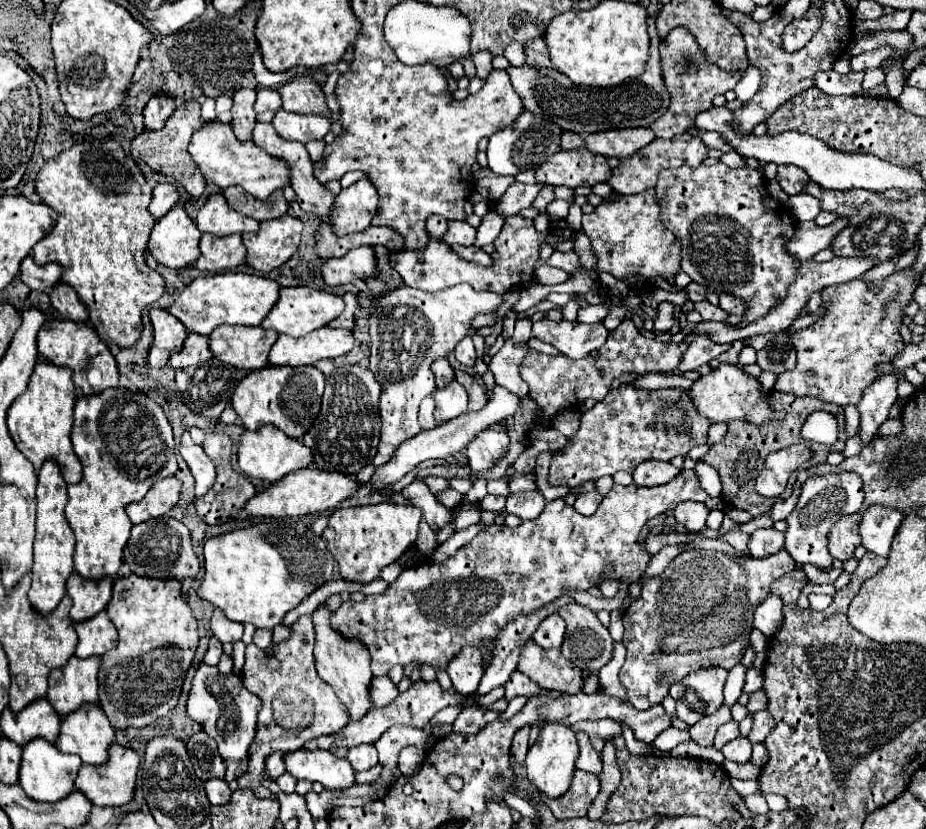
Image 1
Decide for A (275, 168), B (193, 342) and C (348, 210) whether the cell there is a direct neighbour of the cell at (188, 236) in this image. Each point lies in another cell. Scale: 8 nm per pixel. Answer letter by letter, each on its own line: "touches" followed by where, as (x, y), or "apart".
A: apart
B: apart
C: apart

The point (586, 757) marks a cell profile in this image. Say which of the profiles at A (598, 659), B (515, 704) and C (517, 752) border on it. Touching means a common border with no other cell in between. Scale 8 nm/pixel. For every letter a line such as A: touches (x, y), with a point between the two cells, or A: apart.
A: apart
B: apart
C: apart

